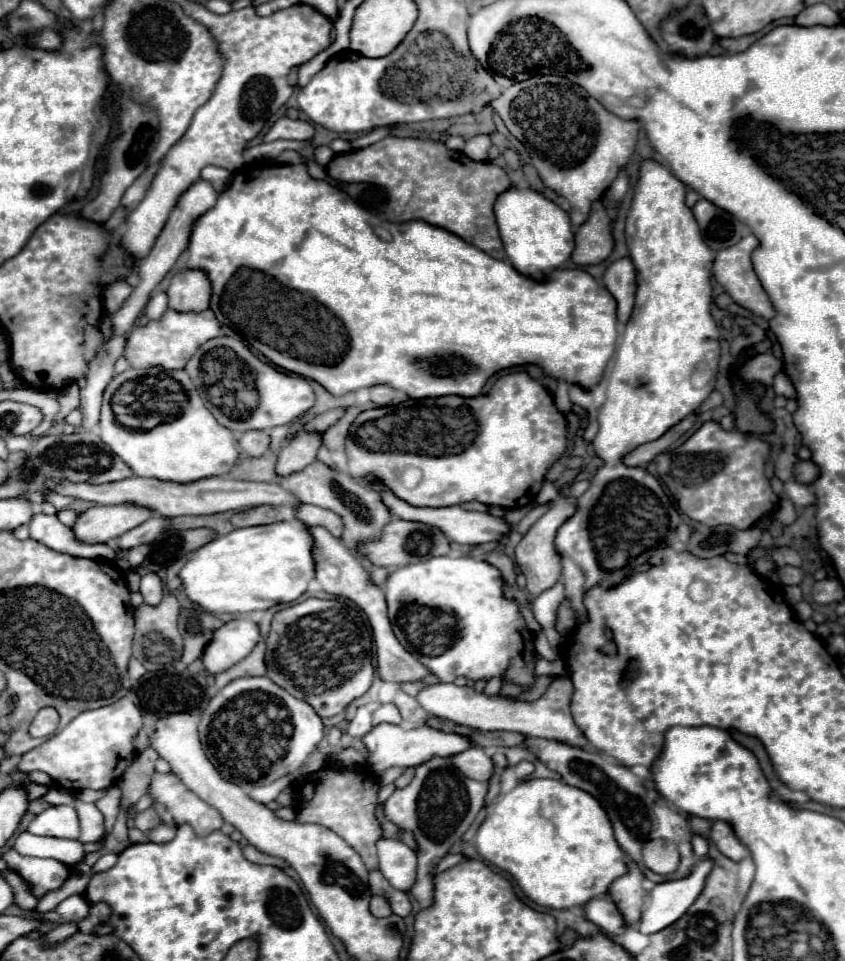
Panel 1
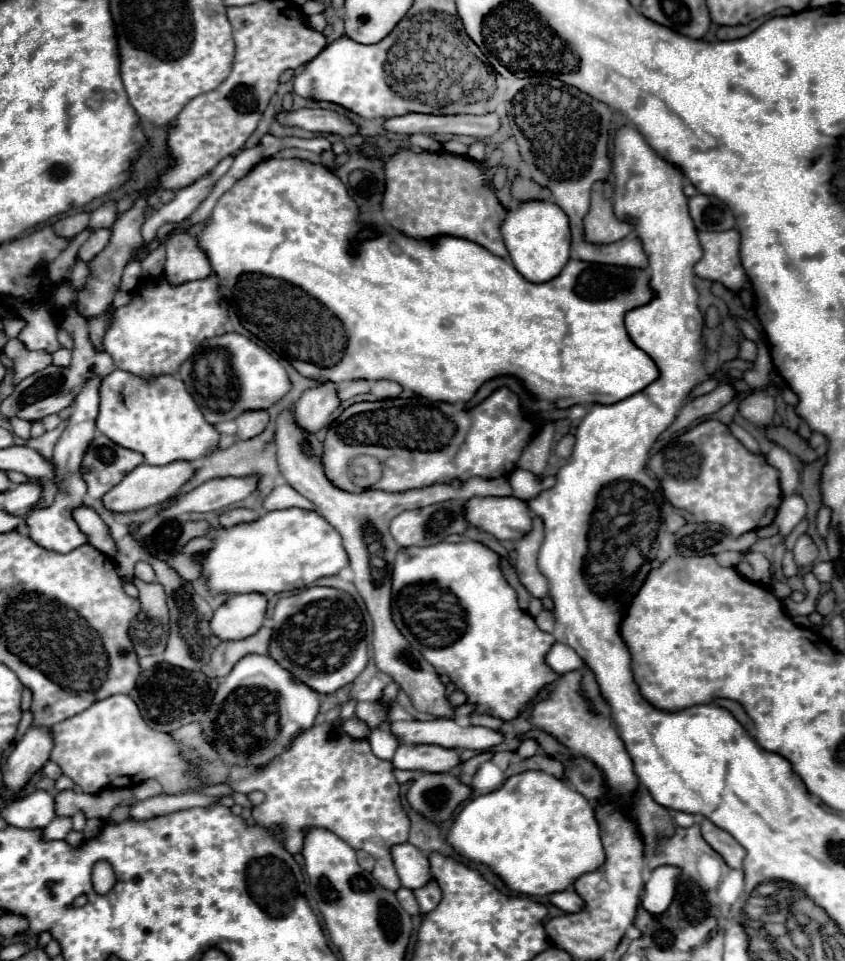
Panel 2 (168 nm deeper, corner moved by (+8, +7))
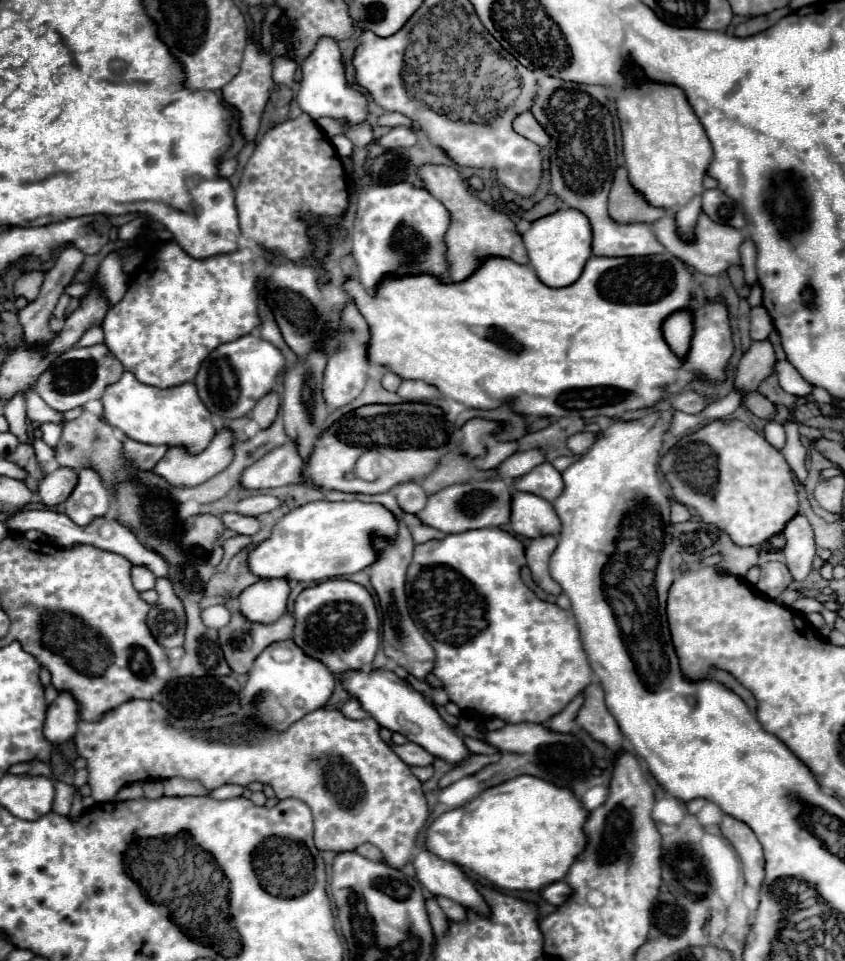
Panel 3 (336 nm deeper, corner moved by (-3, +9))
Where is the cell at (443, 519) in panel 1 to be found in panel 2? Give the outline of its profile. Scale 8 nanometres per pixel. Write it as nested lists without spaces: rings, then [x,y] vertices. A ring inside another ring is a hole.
[[[473,497],[467,501],[467,523],[497,539],[521,539],[531,531],[531,515],[517,497]]]

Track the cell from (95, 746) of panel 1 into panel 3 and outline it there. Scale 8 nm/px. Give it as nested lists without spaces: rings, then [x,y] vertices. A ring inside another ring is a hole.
[[[134,699],[106,711],[98,721],[78,721],[74,743],[76,753],[88,763],[88,785],[96,803],[110,803],[124,785],[146,779],[180,777],[186,781],[200,781],[208,791],[228,783],[248,785],[260,781],[274,789],[278,801],[294,797],[312,809],[314,845],[320,851],[338,853],[356,849],[362,843],[372,843],[382,851],[386,865],[394,869],[402,869],[410,861],[418,831],[428,819],[426,799],[420,789],[422,783],[392,747],[382,741],[378,733],[380,725],[372,717],[354,721],[338,709],[318,709],[284,733],[260,733],[246,729],[246,723],[252,721],[242,715],[226,715],[206,723],[174,719],[158,701]]]

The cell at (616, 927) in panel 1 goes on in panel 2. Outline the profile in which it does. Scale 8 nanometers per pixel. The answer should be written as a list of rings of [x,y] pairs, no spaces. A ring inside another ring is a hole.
[[[565,889],[565,891],[559,891],[559,893],[551,893],[549,895],[549,901],[559,907],[561,911],[579,911],[583,907],[583,901],[579,899],[579,895],[575,895],[573,889]]]

